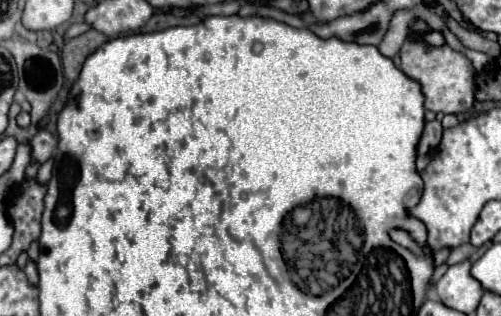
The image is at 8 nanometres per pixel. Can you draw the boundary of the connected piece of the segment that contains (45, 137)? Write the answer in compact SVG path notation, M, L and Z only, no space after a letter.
M39 131L39 133L35 133L35 137L31 139L29 145L31 145L31 161L45 163L57 145L57 139L47 131Z

